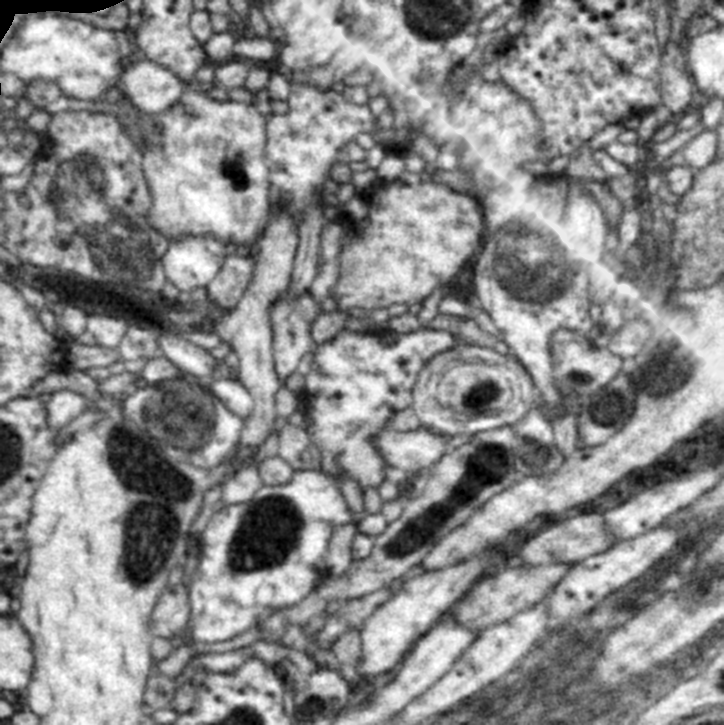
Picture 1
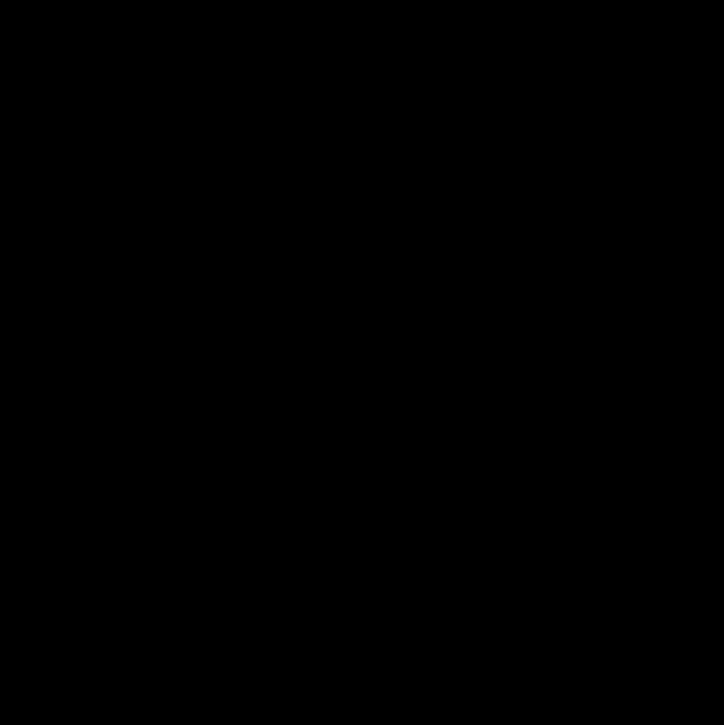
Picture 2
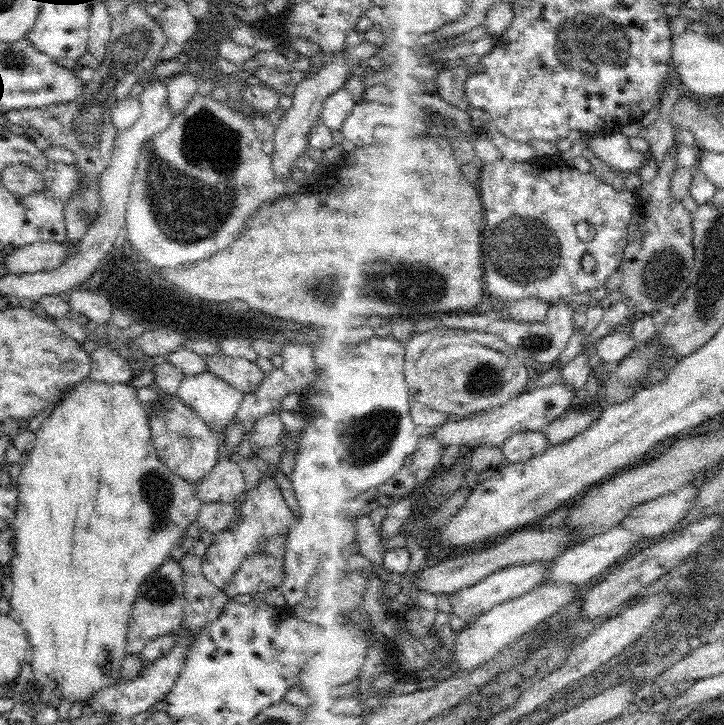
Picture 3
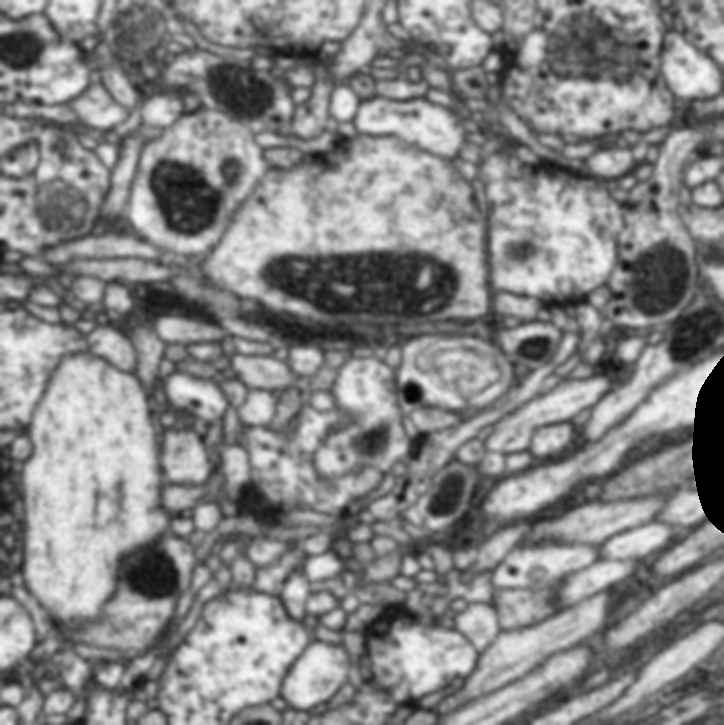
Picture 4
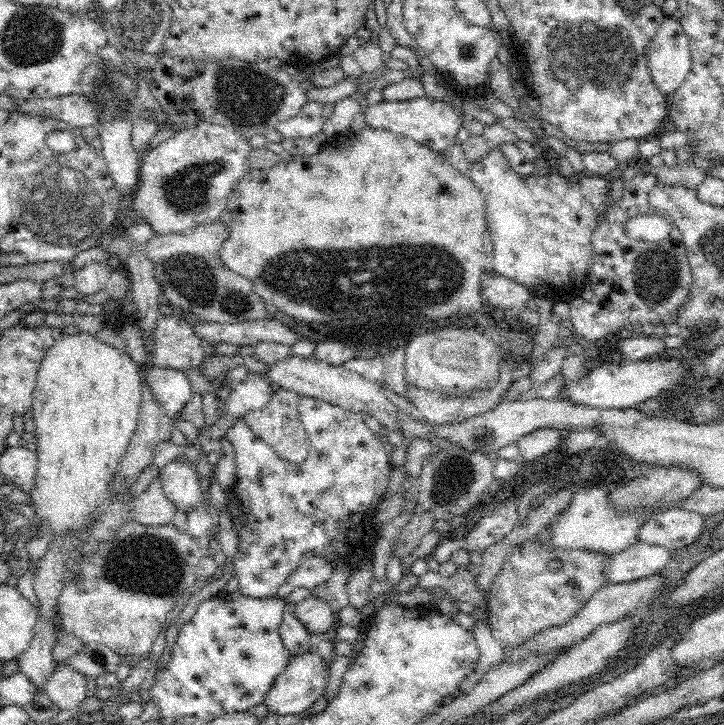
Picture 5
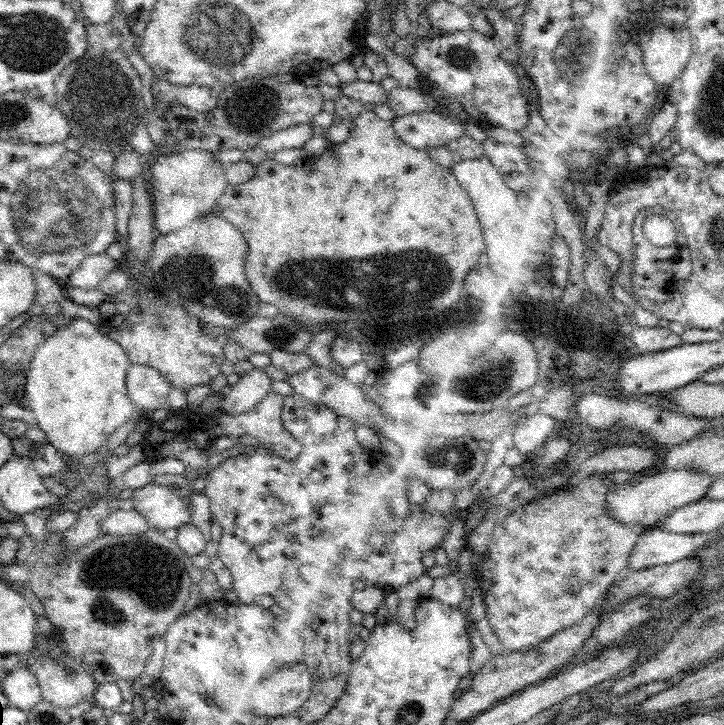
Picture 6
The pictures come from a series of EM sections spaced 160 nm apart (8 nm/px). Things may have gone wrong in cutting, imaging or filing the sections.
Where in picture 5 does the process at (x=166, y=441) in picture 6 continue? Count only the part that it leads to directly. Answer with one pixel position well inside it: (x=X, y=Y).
(x=278, y=424)

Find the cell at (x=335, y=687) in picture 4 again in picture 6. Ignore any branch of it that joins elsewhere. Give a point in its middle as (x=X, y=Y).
(x=292, y=687)

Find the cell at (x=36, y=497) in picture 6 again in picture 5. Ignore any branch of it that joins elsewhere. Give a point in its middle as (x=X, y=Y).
(x=18, y=464)

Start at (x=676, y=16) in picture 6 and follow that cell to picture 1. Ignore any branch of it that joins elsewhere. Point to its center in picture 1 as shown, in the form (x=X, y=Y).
(x=720, y=61)

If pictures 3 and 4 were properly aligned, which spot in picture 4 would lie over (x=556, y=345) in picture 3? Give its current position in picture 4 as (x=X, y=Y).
(x=555, y=352)

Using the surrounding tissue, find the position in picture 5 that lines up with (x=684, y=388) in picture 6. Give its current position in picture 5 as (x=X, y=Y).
(x=680, y=395)

